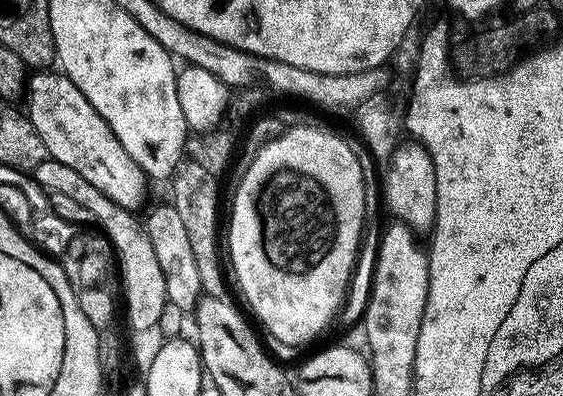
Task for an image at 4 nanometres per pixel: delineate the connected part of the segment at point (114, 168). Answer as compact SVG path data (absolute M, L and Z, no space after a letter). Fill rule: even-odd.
M35 73L29 79L29 98L26 100L25 114L30 119L33 129L45 141L45 149L50 158L61 161L61 165L69 165L69 169L81 173L89 185L101 189L109 201L121 205L121 209L135 213L147 199L147 176L125 153L125 145L117 141L113 129L89 105L85 93L73 85L68 75L56 73ZM31 99L31 100L30 100Z

